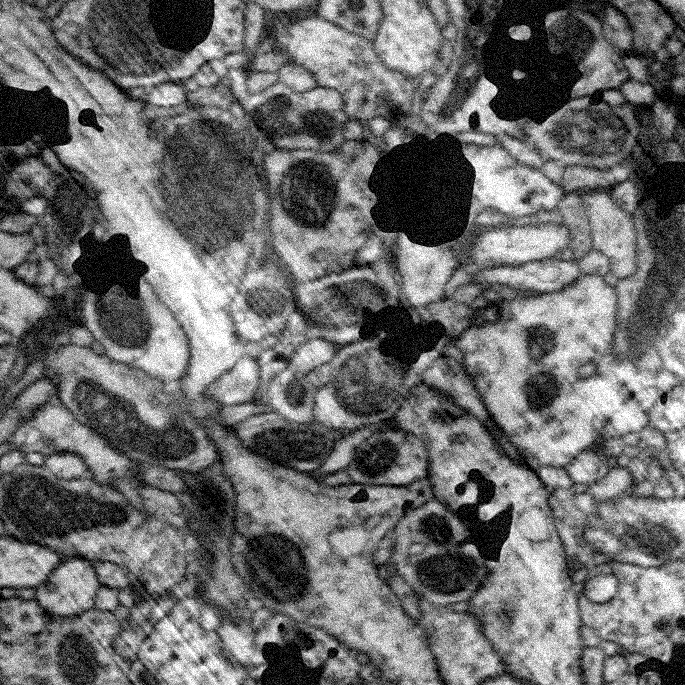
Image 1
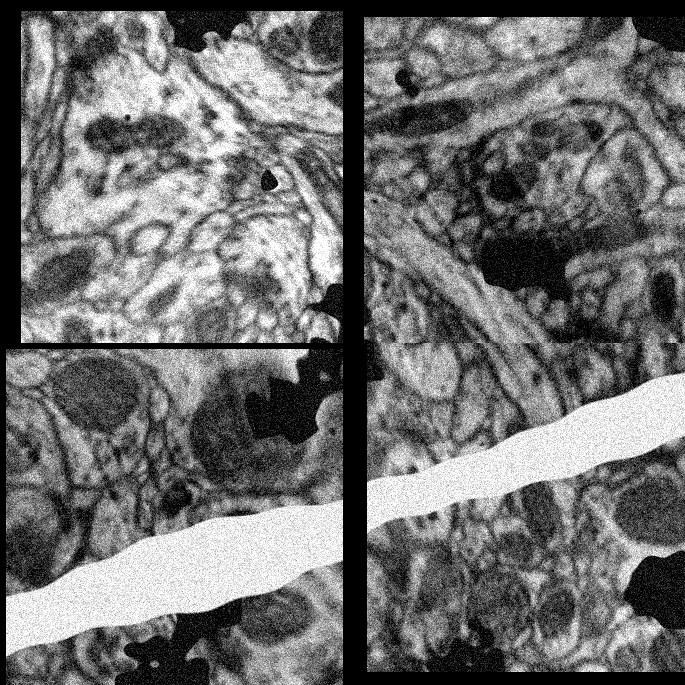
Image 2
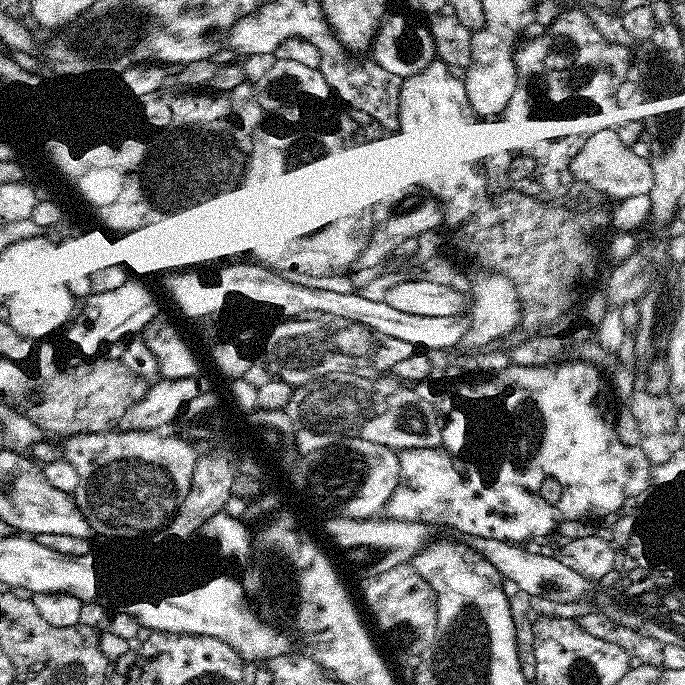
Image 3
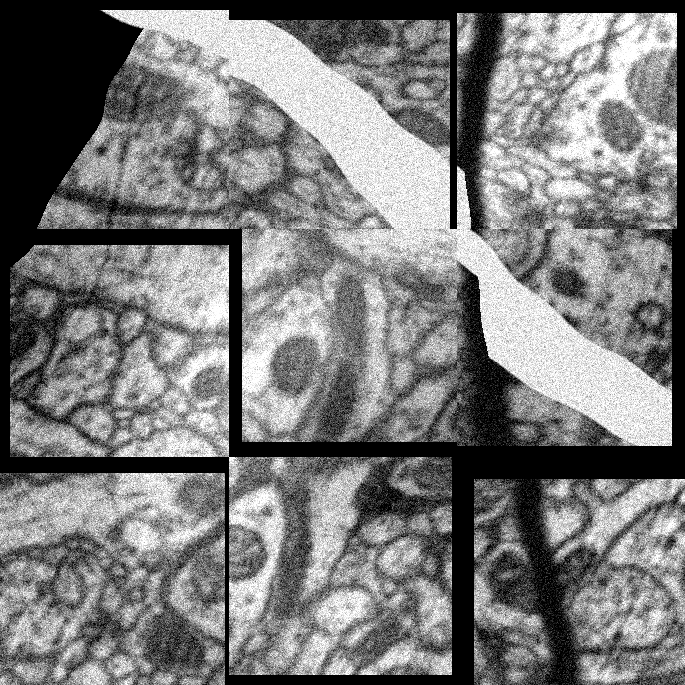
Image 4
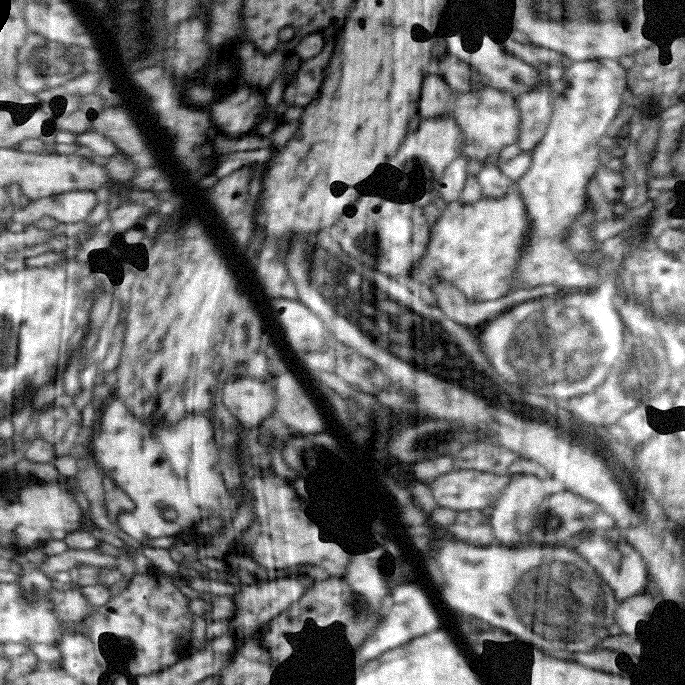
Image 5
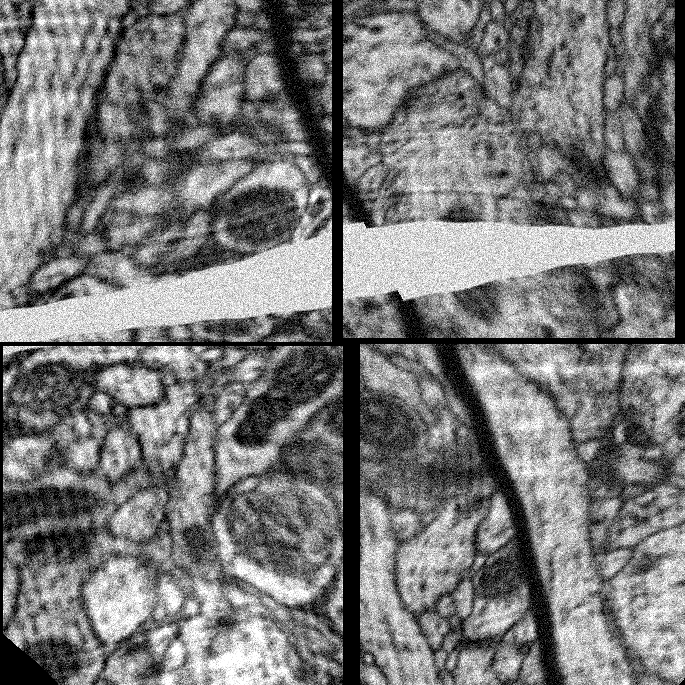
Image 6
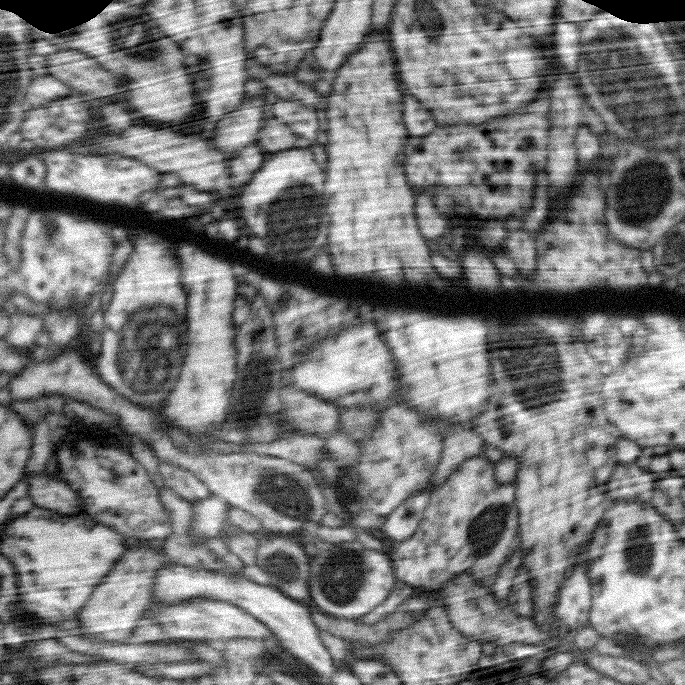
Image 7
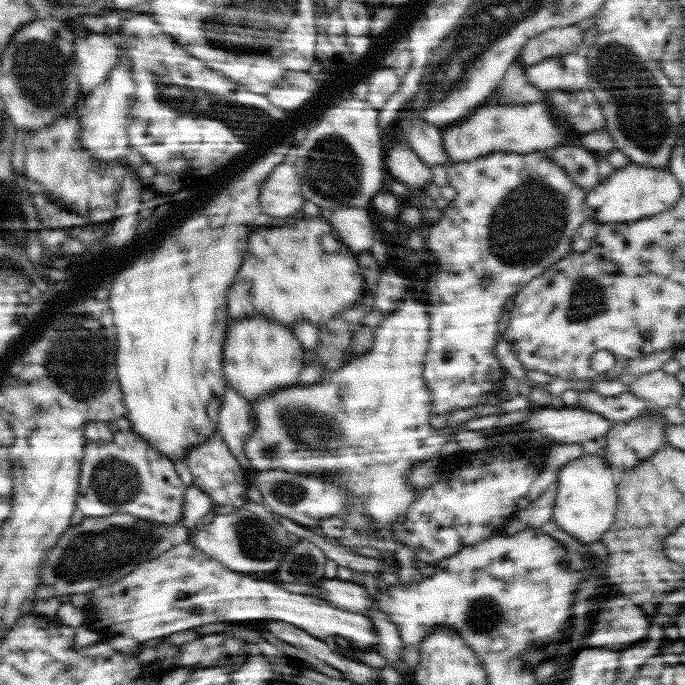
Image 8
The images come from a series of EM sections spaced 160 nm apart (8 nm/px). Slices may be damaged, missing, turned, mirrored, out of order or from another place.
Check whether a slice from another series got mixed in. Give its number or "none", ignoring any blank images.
none

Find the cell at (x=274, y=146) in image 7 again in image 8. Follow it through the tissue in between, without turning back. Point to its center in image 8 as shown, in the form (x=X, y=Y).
(x=382, y=85)

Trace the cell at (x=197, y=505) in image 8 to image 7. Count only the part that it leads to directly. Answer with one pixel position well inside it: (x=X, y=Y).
(x=401, y=524)

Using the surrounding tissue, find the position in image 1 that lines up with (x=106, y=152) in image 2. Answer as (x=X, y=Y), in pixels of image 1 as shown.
(x=563, y=347)

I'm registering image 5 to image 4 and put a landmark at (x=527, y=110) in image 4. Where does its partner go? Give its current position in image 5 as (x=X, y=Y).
(x=59, y=246)

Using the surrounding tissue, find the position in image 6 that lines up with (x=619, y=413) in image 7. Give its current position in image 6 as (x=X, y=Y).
(x=505, y=106)

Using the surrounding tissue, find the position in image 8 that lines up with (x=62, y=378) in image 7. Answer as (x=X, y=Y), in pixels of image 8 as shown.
(x=534, y=413)

